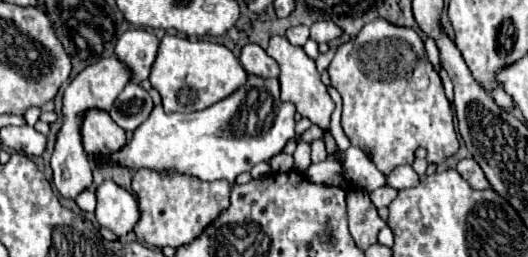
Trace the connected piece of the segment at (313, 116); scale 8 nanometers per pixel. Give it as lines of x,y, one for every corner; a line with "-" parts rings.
273,36
269,40
269,46
267,46
267,54
271,58
277,60
277,64
281,66
281,76
279,76
279,82
281,82
281,100
283,102
293,102
297,106
297,112
303,116
303,118
309,118
311,124
323,128
323,130
329,130
329,122
331,122
331,114
335,110
335,104
327,92
327,86
321,82
319,78
319,72
315,68
315,60
311,60
301,46
293,46
285,36

